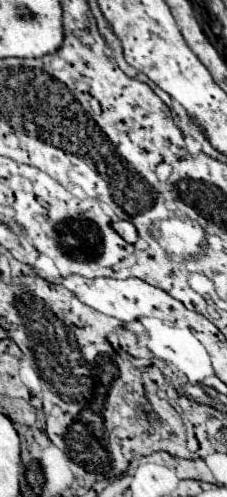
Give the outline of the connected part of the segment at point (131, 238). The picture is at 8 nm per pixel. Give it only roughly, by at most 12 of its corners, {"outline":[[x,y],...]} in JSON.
{"outline":[[125,219],[113,221],[111,227],[127,241],[137,241],[137,229]]}

